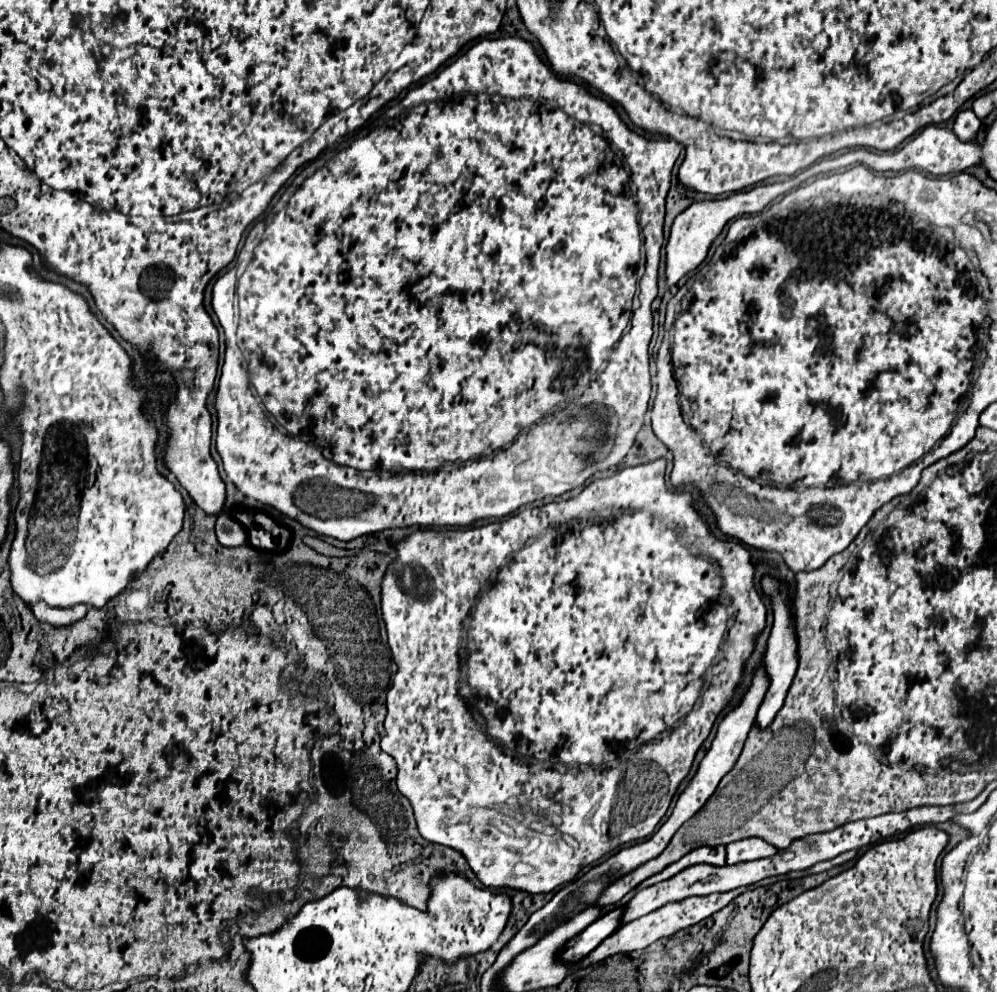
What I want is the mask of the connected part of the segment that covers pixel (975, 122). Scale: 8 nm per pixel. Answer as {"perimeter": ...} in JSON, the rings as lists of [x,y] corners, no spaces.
{"perimeter":[[[961,110],[961,112],[957,114],[957,118],[955,118],[955,124],[953,124],[955,134],[957,134],[959,140],[963,140],[963,142],[975,140],[979,128],[981,128],[981,120],[979,120],[971,110]]]}

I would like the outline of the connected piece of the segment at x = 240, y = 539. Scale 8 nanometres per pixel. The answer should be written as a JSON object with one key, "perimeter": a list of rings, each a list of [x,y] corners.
{"perimeter":[[[227,512],[217,516],[215,532],[217,532],[217,540],[219,540],[221,546],[235,548],[235,546],[245,546],[247,544],[247,532],[243,530],[243,526],[239,522],[229,518]]]}

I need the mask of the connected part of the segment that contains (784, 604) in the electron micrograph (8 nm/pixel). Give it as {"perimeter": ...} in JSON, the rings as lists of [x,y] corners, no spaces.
{"perimeter":[[[769,576],[763,578],[763,592],[767,596],[771,596],[771,600],[773,600],[775,624],[773,624],[771,638],[769,638],[769,644],[767,644],[767,654],[765,654],[765,674],[767,674],[769,686],[767,686],[765,698],[759,706],[755,722],[753,722],[759,730],[765,730],[773,722],[775,714],[783,706],[783,700],[787,696],[787,690],[789,690],[793,676],[795,676],[795,670],[797,670],[797,634],[795,634],[795,624],[793,624],[793,618],[791,618],[791,600],[789,600],[787,590],[779,590],[779,588],[781,588],[781,584],[775,578],[769,578]]]}

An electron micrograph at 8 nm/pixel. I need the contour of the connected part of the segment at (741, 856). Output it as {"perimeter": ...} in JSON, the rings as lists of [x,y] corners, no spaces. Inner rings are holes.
{"perimeter":[[[747,838],[747,840],[739,840],[735,844],[727,844],[727,852],[725,852],[725,864],[733,866],[739,862],[751,862],[751,860],[759,860],[759,858],[769,858],[777,854],[777,850],[767,844],[765,840],[759,838]]]}

